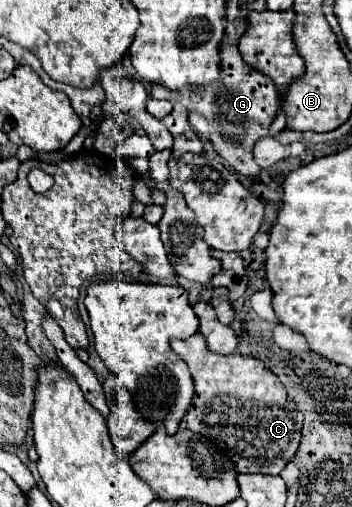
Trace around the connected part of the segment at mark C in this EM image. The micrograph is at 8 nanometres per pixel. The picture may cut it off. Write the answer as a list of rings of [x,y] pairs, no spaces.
[[[200,332],[186,340],[172,340],[172,350],[188,364],[196,382],[194,404],[180,422],[180,428],[188,428],[216,442],[236,462],[238,472],[280,474],[296,456],[304,422],[302,412],[290,402],[278,376],[258,358],[212,354],[204,338],[200,338]]]

